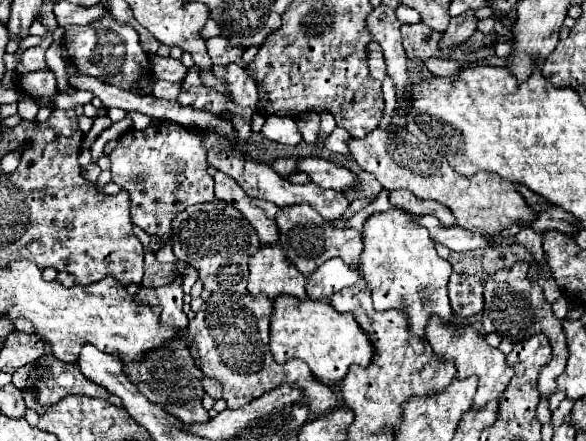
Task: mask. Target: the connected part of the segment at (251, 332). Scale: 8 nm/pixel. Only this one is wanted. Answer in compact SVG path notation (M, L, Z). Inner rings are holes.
M213 294L189 322L189 336L197 346L199 368L209 378L215 378L223 386L223 400L227 408L245 406L261 394L281 386L295 384L309 402L311 414L325 414L339 404L333 388L315 382L309 366L299 360L291 360L279 366L269 350L269 324L271 324L273 300L251 298L251 294L237 294L229 300Z

